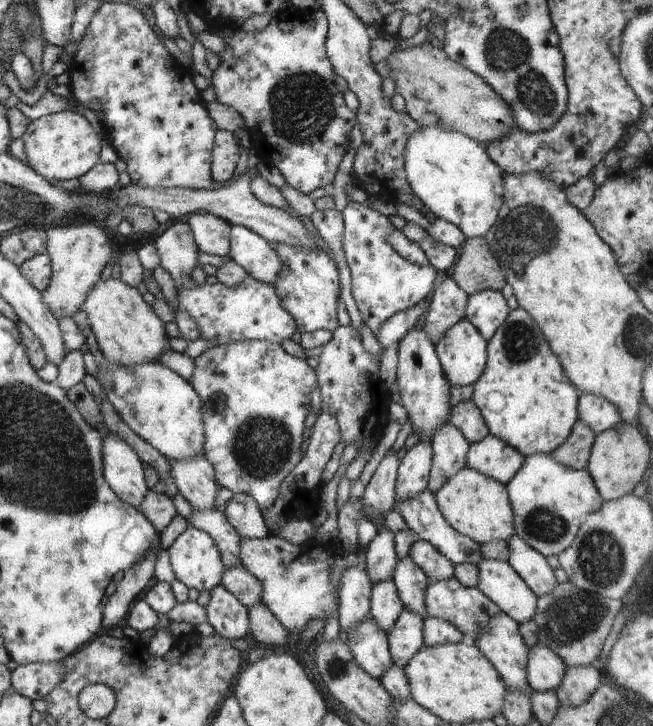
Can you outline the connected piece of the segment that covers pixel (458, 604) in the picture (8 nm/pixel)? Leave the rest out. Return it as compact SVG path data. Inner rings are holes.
M455 577L429 583L424 603L425 612L430 617L442 618L454 624L458 631L466 636L465 641L468 643L475 642L491 617L500 613L500 608L496 607L477 587L465 588Z

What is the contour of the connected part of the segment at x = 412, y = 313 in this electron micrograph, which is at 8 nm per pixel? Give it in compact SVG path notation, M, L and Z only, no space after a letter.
M425 300L408 312L398 312L394 317L379 326L375 334L379 346L384 350L391 344L398 344L402 338L417 324L425 310Z

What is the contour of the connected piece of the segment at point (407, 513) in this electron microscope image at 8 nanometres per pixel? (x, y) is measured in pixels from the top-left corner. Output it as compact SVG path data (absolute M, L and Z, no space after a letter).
M429 489L425 492L420 492L419 496L404 501L398 499L395 503L395 510L402 516L408 528L416 534L418 540L430 542L432 546L452 562L452 565L456 566L461 563L473 563L476 565L482 559L480 545L468 536L457 532L448 524L438 509L434 493Z

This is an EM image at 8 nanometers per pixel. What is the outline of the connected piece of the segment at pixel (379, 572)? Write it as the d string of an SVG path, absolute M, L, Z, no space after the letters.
M383 527L372 542L365 548L365 568L373 586L381 581L393 579L398 563L395 534Z

